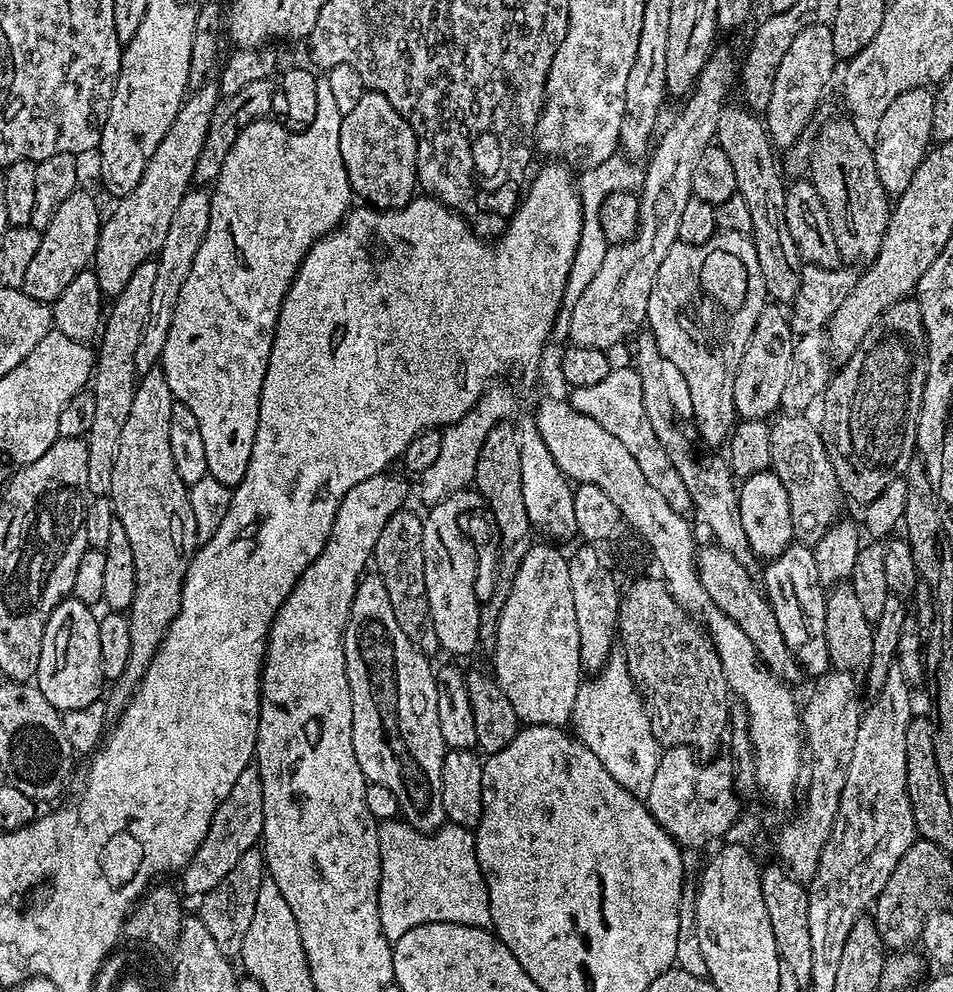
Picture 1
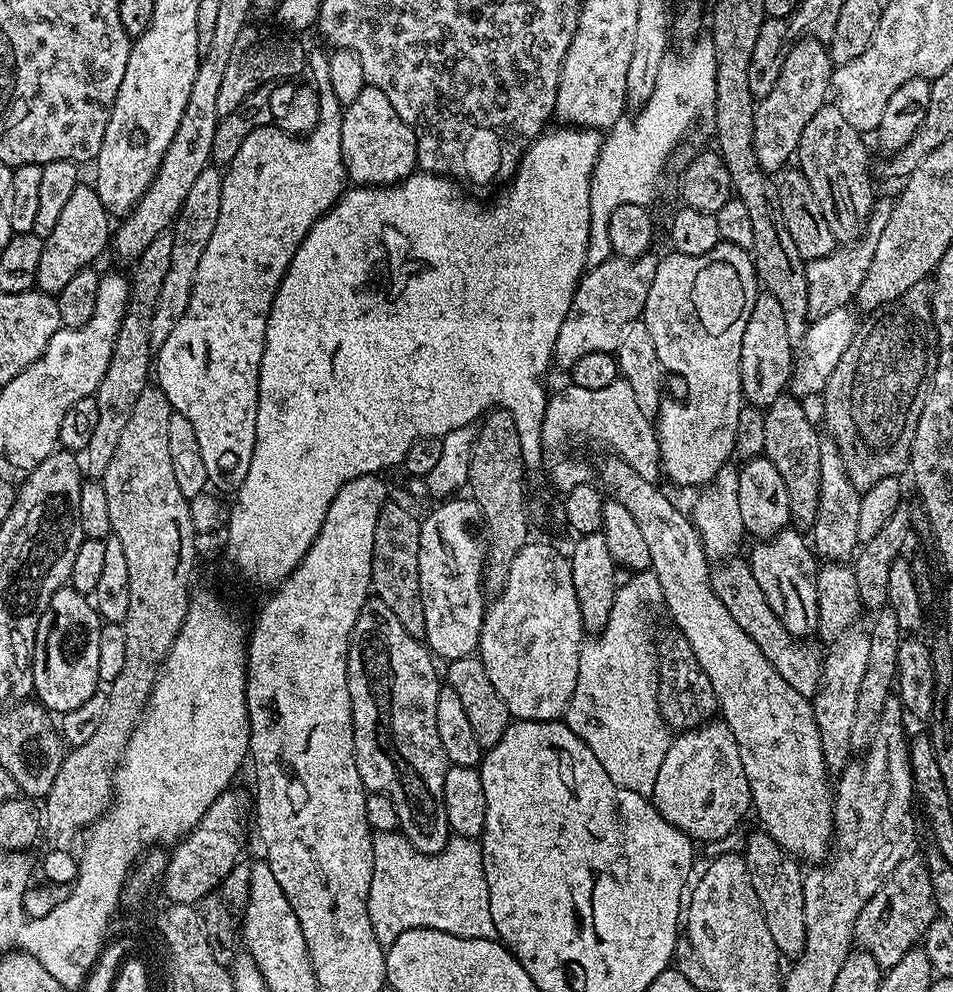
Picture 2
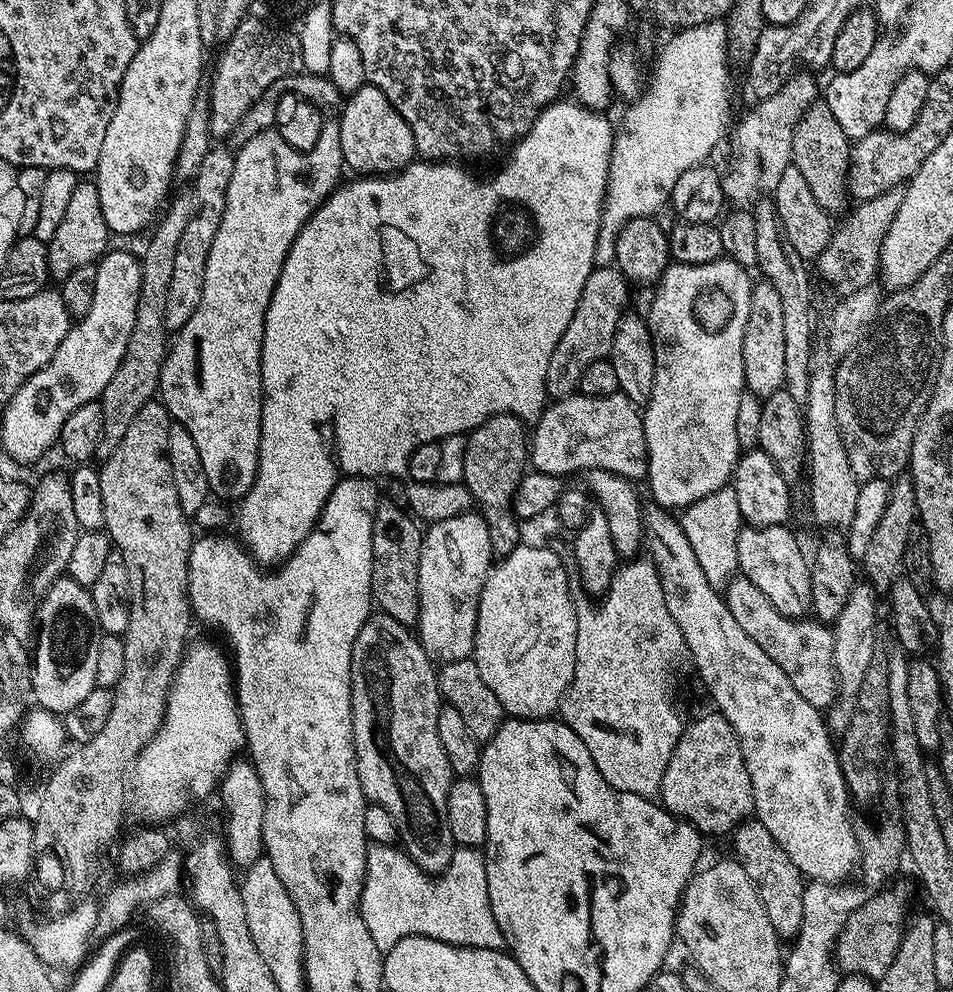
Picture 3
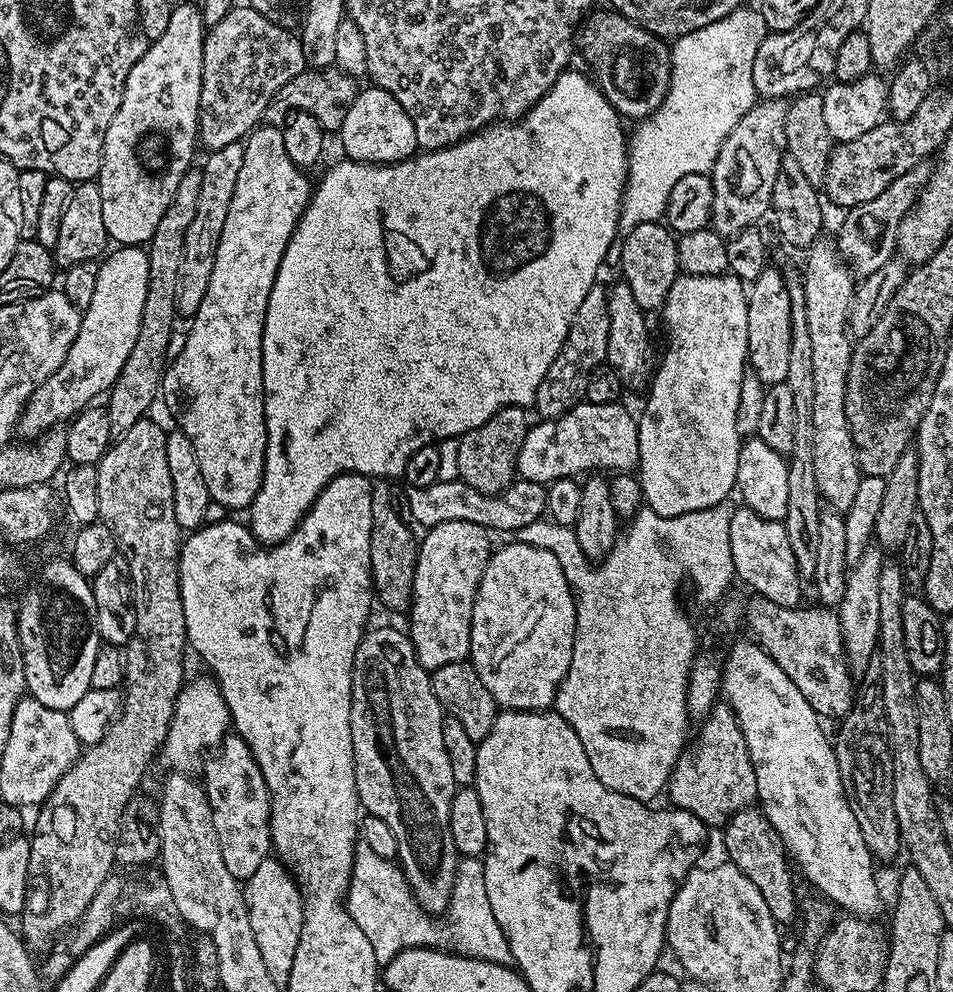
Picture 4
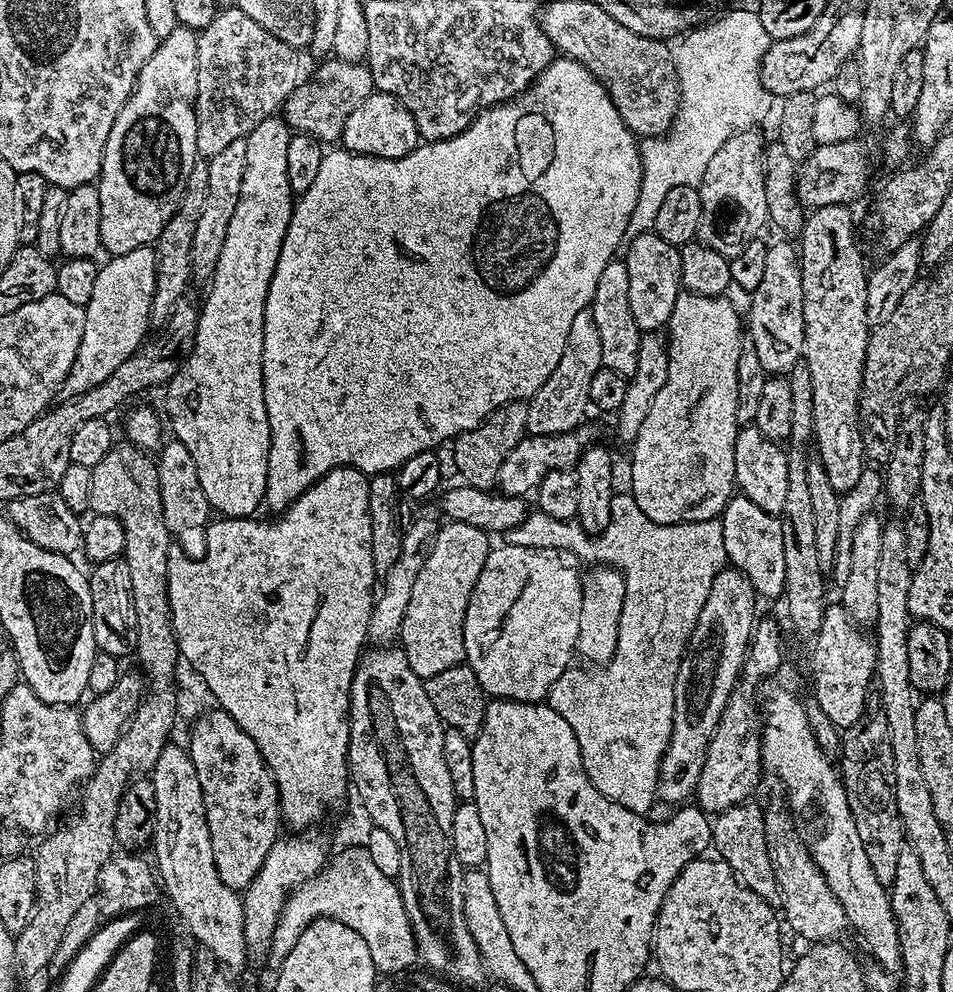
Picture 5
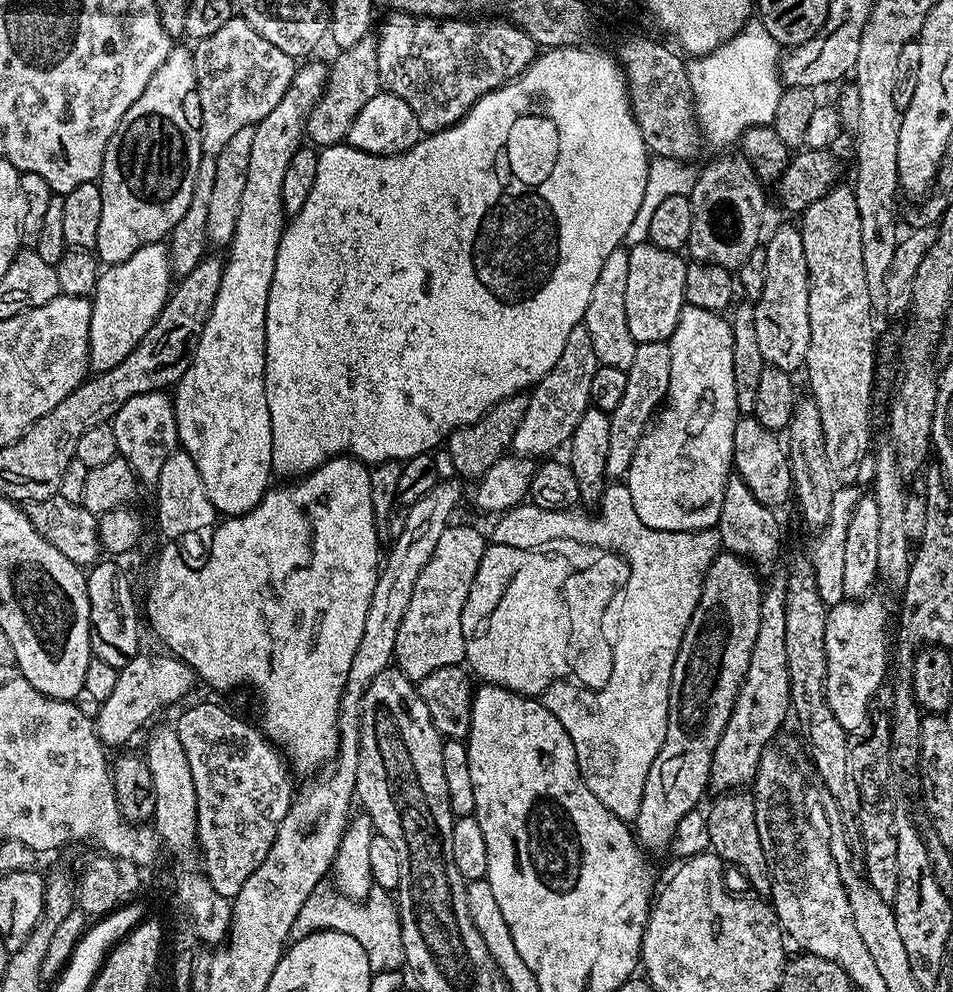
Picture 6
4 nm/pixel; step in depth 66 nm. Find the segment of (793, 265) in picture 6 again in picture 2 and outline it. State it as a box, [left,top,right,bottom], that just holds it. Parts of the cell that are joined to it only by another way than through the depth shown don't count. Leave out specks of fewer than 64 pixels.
[740,291,794,409]

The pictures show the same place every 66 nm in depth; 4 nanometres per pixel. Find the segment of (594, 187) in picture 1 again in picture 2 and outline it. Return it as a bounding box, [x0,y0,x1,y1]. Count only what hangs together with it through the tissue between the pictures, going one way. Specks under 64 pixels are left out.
[586,38,716,268]

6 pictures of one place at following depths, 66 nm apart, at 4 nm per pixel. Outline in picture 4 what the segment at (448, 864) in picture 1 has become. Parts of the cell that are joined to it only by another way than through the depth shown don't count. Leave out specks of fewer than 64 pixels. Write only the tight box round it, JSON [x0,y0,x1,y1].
[346,842,512,965]

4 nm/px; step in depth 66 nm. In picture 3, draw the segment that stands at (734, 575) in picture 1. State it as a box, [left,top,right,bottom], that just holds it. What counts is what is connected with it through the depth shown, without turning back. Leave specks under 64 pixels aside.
[722,574,837,710]

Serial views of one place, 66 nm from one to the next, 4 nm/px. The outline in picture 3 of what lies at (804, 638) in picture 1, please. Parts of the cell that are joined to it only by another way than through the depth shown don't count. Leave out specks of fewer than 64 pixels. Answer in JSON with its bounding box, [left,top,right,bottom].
[738,524,812,618]

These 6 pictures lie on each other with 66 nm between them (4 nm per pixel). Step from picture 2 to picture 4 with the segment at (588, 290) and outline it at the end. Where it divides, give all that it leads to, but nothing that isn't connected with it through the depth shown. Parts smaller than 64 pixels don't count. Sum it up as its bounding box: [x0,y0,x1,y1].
[534,286,609,420]

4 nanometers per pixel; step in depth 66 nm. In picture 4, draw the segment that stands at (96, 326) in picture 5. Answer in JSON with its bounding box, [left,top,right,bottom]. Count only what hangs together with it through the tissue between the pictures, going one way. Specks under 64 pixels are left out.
[18,246,150,438]

